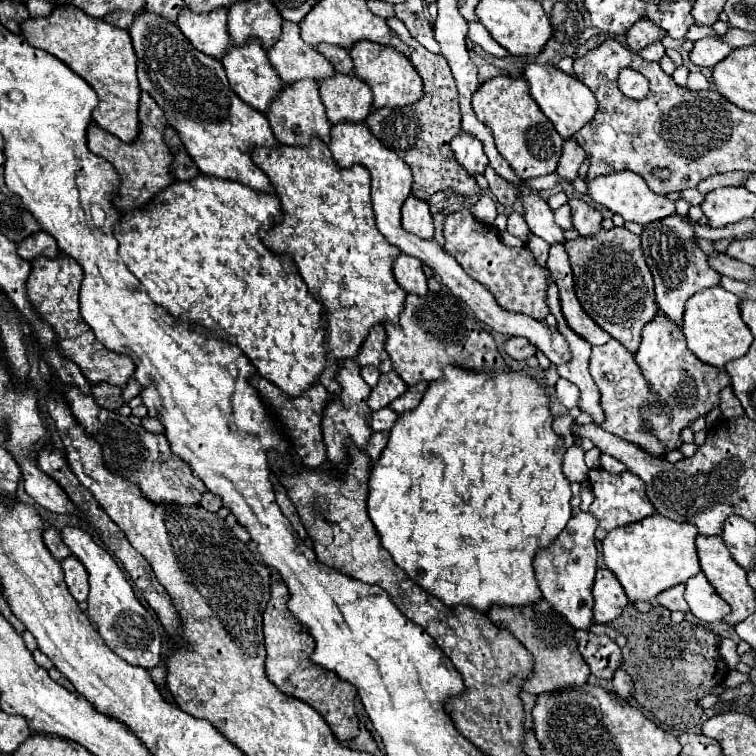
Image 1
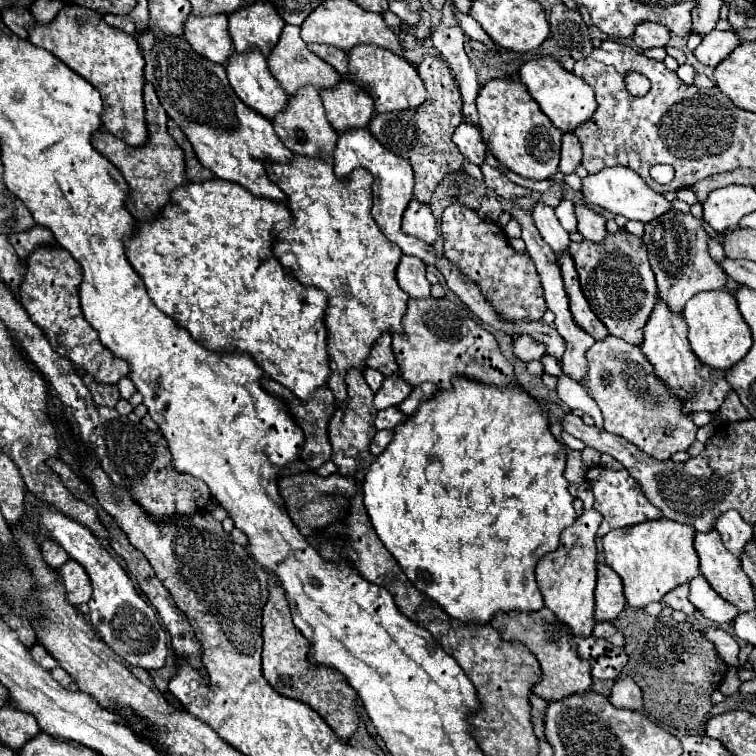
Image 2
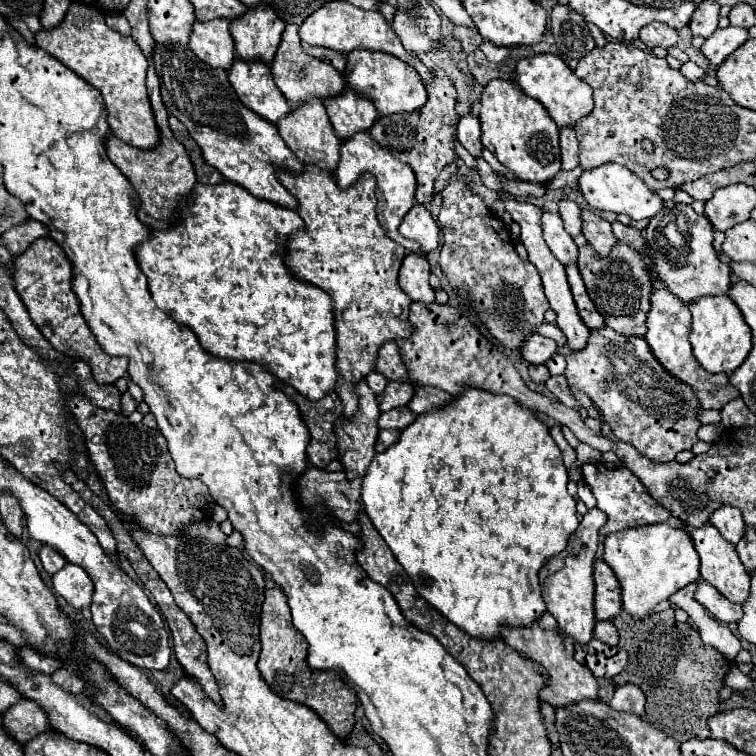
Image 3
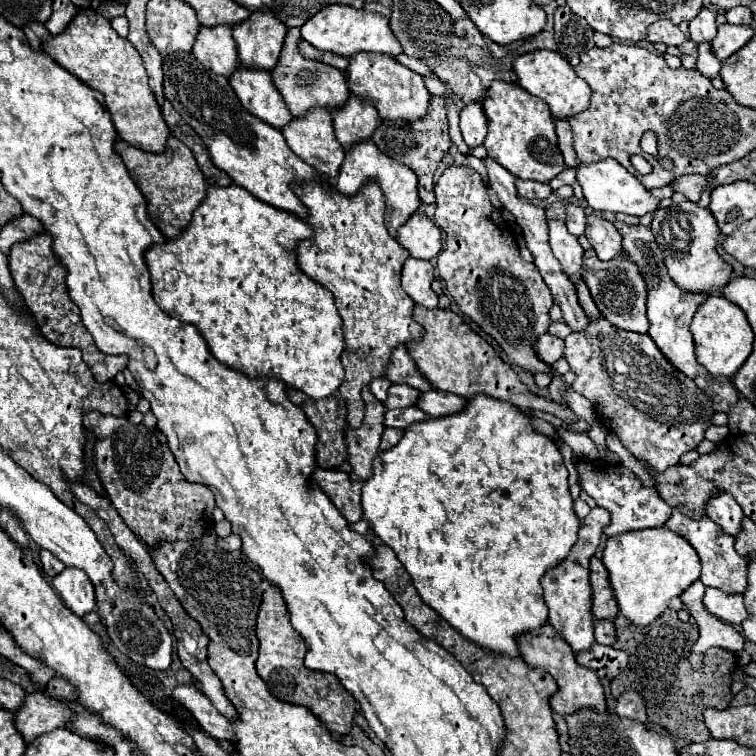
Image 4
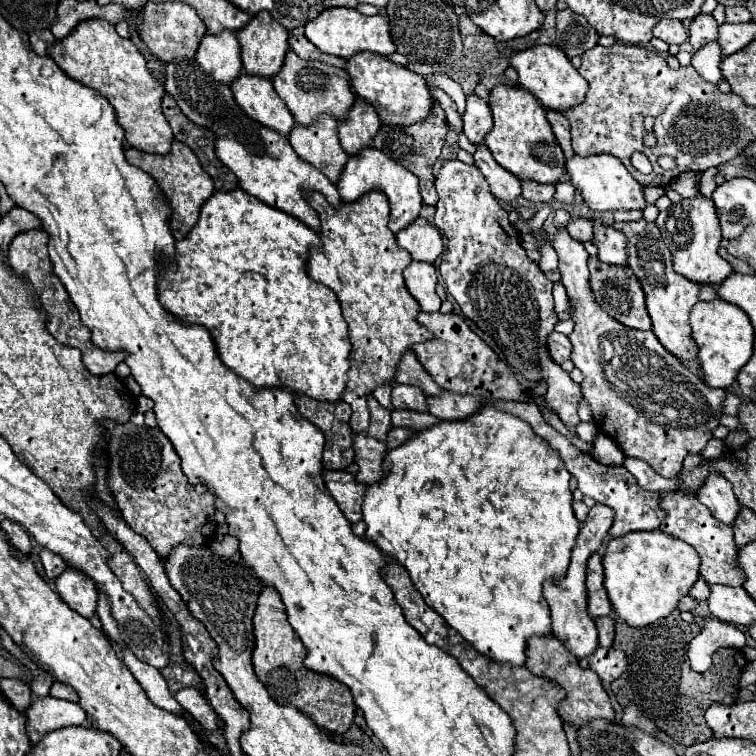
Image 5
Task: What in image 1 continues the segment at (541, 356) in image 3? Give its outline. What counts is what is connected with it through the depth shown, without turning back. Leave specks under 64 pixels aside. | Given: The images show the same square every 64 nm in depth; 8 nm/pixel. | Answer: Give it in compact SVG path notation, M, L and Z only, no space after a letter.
M510 338L504 348L516 360L526 360L530 356L536 356L536 352L538 352L538 348L534 344L528 344L528 340L524 340L524 338Z

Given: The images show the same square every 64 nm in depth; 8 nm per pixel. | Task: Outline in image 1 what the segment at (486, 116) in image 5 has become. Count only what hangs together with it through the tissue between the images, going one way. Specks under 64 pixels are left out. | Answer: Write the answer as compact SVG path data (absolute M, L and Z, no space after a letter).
M460 130L450 146L456 160L468 170L468 174L482 174L488 166L488 158L484 156L484 148L480 148L476 136L468 136L468 132Z

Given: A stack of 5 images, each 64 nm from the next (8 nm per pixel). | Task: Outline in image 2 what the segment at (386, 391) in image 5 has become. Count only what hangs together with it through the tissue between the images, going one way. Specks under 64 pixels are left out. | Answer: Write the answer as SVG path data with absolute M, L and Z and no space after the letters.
M366 368L364 370L364 378L366 378L368 386L372 388L372 392L378 392L380 390L380 384L384 382L384 376L378 370L374 370L374 368Z

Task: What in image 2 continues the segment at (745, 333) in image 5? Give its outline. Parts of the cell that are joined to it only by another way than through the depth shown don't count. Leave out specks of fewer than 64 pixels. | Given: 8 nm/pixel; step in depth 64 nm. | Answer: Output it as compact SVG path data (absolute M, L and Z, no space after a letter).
M728 290L718 292L700 292L690 298L684 306L684 316L690 326L688 340L698 356L698 360L714 370L730 370L738 364L752 346L752 334L748 324L744 322L742 314L738 312L738 304Z

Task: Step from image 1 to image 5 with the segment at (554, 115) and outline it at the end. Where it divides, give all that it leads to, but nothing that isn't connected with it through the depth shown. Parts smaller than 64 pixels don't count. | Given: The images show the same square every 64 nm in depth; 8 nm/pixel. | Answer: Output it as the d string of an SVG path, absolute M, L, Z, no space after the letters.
M538 44L538 46L526 48L522 52L516 52L510 58L510 64L518 72L520 86L526 88L528 92L532 92L550 110L564 112L564 110L580 104L584 100L584 96L586 96L588 82L578 74L578 70L572 66L572 62L556 46Z

